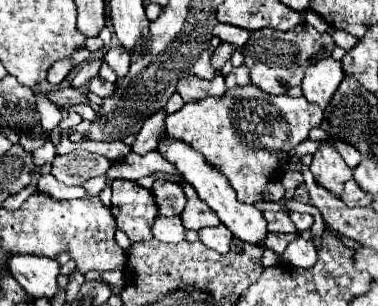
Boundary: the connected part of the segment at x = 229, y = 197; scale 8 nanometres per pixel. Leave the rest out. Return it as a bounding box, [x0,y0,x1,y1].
[157,134,267,246]

